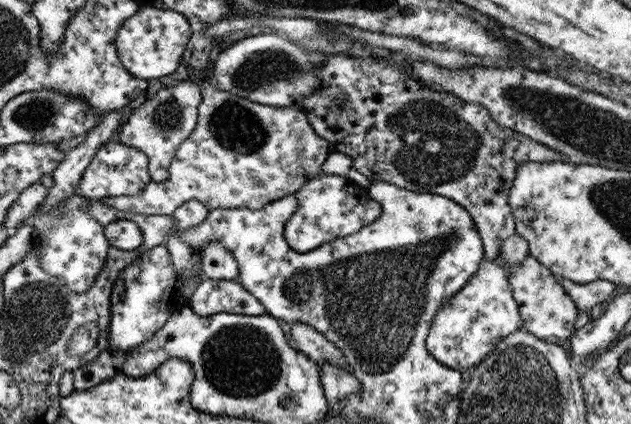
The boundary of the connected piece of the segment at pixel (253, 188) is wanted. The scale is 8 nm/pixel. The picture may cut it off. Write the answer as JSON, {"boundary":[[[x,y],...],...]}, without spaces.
{"boundary":[[[204,81],[203,102],[199,106],[199,122],[195,134],[184,140],[172,162],[167,182],[151,181],[140,194],[103,198],[100,203],[120,211],[139,212],[147,215],[173,215],[184,203],[200,202],[212,210],[224,208],[260,209],[274,200],[282,199],[295,192],[316,177],[322,176],[322,164],[330,152],[330,143],[318,136],[308,122],[305,110],[296,107],[278,107],[260,104],[256,101],[236,96],[218,86]]]}

